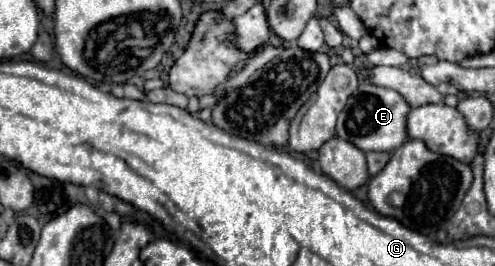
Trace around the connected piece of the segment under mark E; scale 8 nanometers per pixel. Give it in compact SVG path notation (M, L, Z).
M362 81L338 115L336 137L350 141L362 151L394 151L406 141L406 115L410 105L400 93Z

